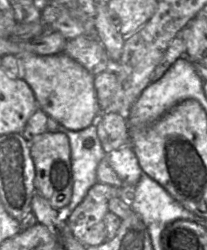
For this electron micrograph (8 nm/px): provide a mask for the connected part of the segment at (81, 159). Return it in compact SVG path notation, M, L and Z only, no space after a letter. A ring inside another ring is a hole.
M49 117L48 131L64 133L69 139L73 190L70 203L62 214L69 215L82 202L88 190L98 183L97 166L107 154L103 150L95 124L79 131L72 131ZM87 139L93 141L93 145L89 148L84 145Z

